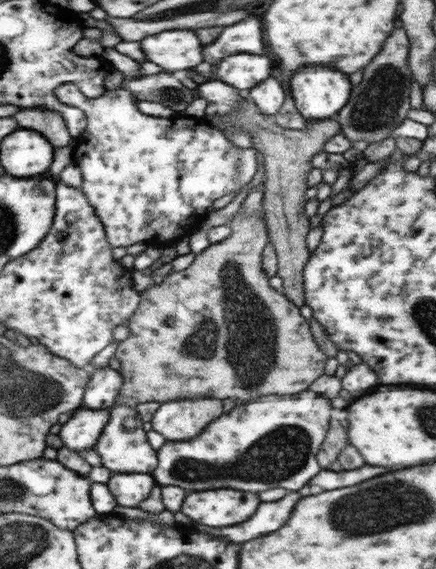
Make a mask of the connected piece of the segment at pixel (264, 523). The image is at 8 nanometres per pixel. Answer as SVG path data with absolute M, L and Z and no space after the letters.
M288 492L284 498L280 498L276 502L260 502L256 512L250 516L250 522L246 520L246 522L226 526L226 528L208 528L208 526L198 526L198 528L206 528L206 532L210 532L210 536L218 534L218 536L226 536L226 540L246 542L246 540L252 540L252 538L278 530L290 516L290 510L294 508L294 502L298 498L300 498L298 492Z

